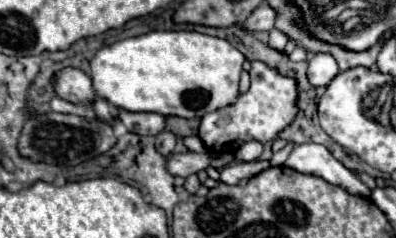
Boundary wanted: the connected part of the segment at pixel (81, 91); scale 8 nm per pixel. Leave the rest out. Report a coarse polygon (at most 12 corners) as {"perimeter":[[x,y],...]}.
{"perimeter":[[79,69],[55,75],[55,91],[69,103],[93,105],[91,79]]}

